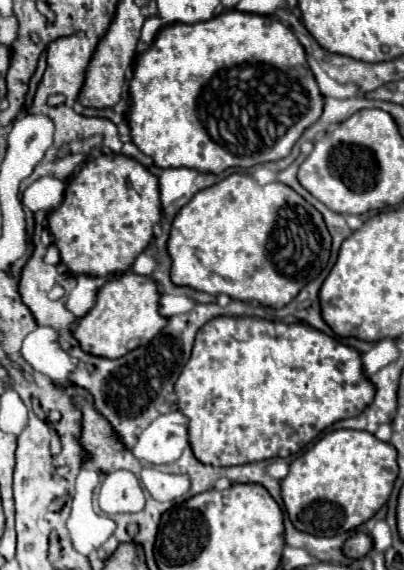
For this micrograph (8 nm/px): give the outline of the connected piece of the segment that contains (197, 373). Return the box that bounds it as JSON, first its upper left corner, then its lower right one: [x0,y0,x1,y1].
[174,317,374,467]

